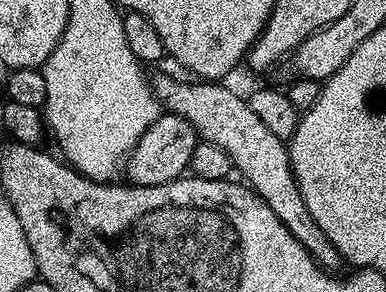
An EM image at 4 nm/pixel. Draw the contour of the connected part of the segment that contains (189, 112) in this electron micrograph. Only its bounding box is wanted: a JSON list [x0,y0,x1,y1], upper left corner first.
[150,72,344,273]

